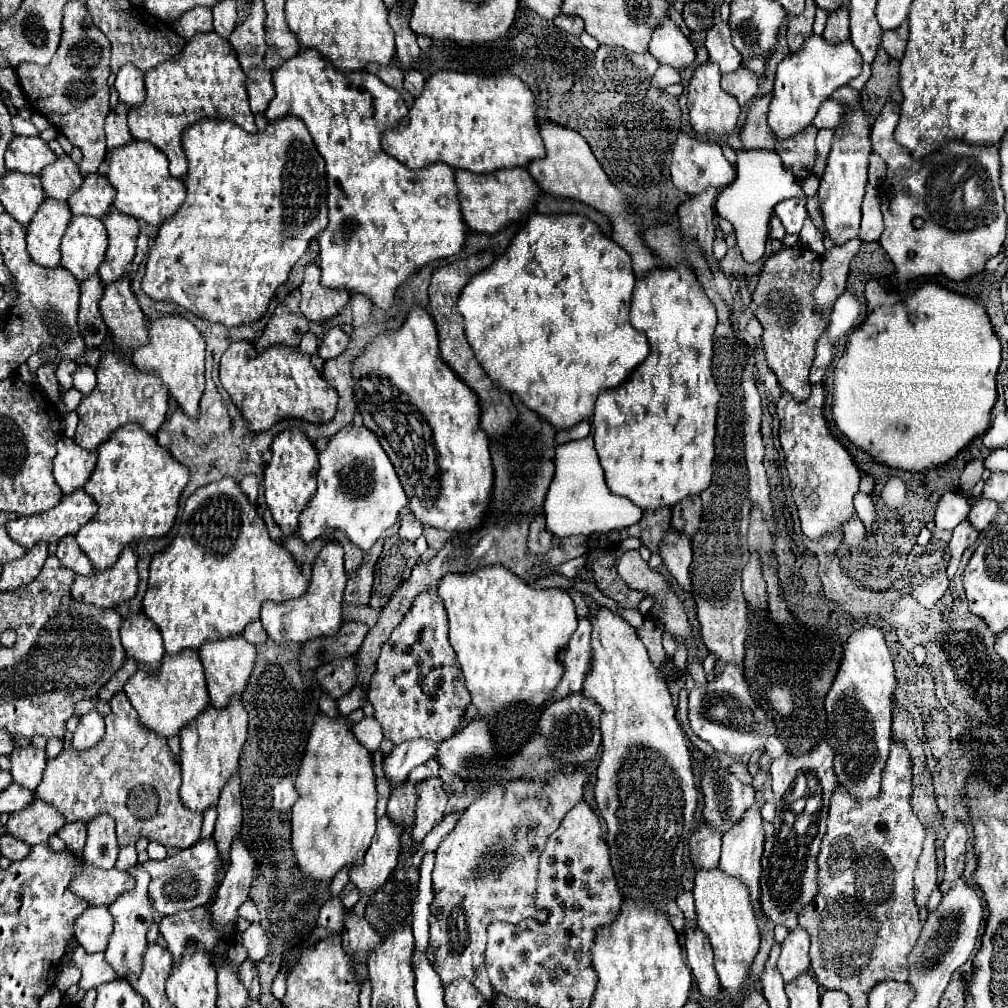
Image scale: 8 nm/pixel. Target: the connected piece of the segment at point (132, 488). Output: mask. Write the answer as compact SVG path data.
M128 423L116 429L110 435L110 439L98 447L96 469L92 471L92 477L88 477L88 485L84 485L84 491L92 495L94 501L98 503L98 511L92 517L92 521L88 521L88 525L84 525L80 533L76 533L76 541L92 561L94 569L112 567L124 545L136 543L138 539L146 539L146 537L166 535L174 525L176 511L178 511L178 497L186 487L186 483L188 483L188 467L180 465L170 455L168 449L162 449L154 435L146 433L138 423Z

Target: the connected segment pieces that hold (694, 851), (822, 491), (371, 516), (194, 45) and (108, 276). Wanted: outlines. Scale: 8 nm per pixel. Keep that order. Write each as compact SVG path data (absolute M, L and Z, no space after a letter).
M702 821L688 841L692 863L698 869L714 869L720 857L720 845L722 845L720 841L722 841L722 833L716 827Z
M822 383L812 387L812 393L806 401L796 401L790 397L784 403L784 407L782 407L782 403L776 405L776 411L780 417L780 445L786 455L786 469L788 469L788 477L790 477L792 499L800 513L802 533L808 539L818 539L826 533L834 533L836 529L842 529L842 523L854 515L852 497L856 495L858 483L860 483L860 471L854 465L850 453L832 437L832 433L824 421L824 415L822 415L822 405L824 405L824 385Z
M348 425L330 439L326 449L320 451L318 489L300 513L298 533L306 543L310 543L328 529L340 529L354 545L368 551L374 541L396 523L398 513L406 503L408 497L400 487L400 479L396 477L382 445L366 427Z
M196 33L186 47L168 63L146 71L146 99L144 105L128 111L128 127L132 137L150 141L170 161L170 175L182 179L188 163L180 147L180 135L186 125L196 123L202 117L232 119L244 131L256 133L254 115L248 107L246 75L240 69L236 51L220 35Z
M110 209L110 213L106 213L102 221L108 231L108 249L104 263L98 269L98 275L102 283L110 283L122 277L126 267L132 263L140 227L136 219L132 219L130 215L116 213L114 209Z

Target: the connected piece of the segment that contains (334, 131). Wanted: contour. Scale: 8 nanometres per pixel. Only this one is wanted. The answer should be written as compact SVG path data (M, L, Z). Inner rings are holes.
M302 49L276 67L272 71L272 79L276 97L266 109L266 119L274 121L284 115L300 117L306 123L316 149L326 161L330 223L317 239L319 267L322 269L320 283L330 289L346 287L350 293L364 293L374 305L388 309L394 301L396 289L416 269L430 261L454 255L464 245L466 225L460 217L452 167L436 163L424 169L408 169L382 151L380 135L406 117L408 105L396 89L388 87L374 73L340 73L340 69L336 69L332 61L324 59L318 51Z

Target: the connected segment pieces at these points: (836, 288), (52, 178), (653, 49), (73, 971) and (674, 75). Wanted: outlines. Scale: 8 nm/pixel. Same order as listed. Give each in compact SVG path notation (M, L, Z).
M850 239L842 247L828 249L822 255L822 271L820 281L812 291L812 297L816 301L816 313L828 315L836 303L836 299L846 291L846 277L848 277L848 265L852 257L856 255L860 247L860 239Z
M70 155L58 157L44 173L40 173L44 193L46 197L66 201L82 183L82 175L78 171L78 165L70 159Z
M670 17L654 29L648 51L660 61L660 65L672 65L676 69L688 67L696 57L694 47Z
M64 965L56 977L56 987L64 993L70 985L74 985L78 981L80 981L80 969L76 969L76 965Z
M660 67L660 71L656 71L654 79L652 79L652 85L654 87L668 87L668 85L674 85L674 83L682 83L682 77L676 69L672 67Z

